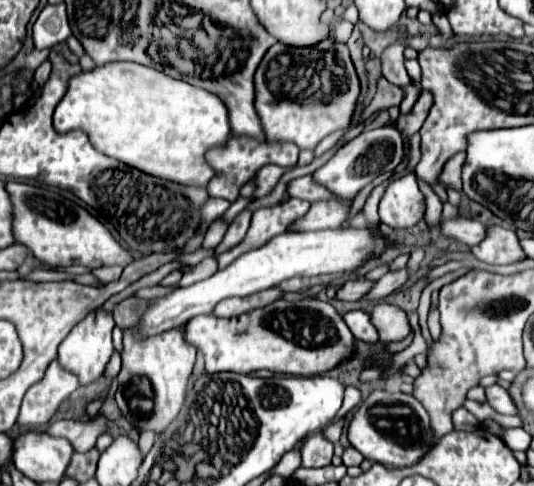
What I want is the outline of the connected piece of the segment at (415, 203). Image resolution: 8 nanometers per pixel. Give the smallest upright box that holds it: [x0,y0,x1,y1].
[380,173,426,229]

